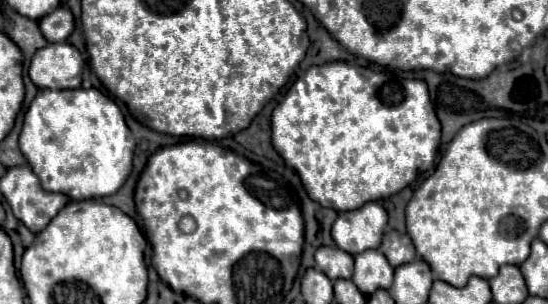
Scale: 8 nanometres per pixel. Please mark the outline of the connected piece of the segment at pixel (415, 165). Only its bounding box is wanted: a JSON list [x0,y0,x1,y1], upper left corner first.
[271,61,441,211]

